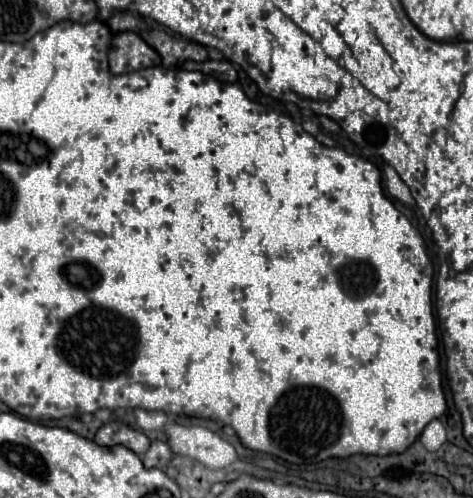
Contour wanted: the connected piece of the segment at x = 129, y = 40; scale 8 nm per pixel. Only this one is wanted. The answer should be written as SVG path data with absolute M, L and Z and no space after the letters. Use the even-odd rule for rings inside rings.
M121 32L114 36L109 50L109 72L127 74L149 66L159 66L161 56L135 32Z

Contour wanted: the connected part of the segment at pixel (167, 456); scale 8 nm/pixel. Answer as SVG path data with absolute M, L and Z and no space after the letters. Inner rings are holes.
M155 440L153 444L151 444L151 448L145 452L145 456L143 456L143 464L147 466L147 468L165 468L167 464L169 464L169 460L171 460L171 448L167 446L167 442L161 442L161 440Z

